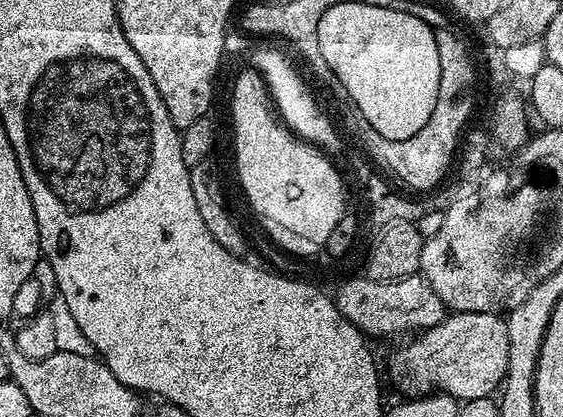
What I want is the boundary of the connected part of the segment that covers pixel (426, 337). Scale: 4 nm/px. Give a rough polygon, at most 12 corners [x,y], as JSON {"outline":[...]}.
{"outline":[[451,313],[408,339],[395,371],[416,396],[494,396],[507,320]]}

